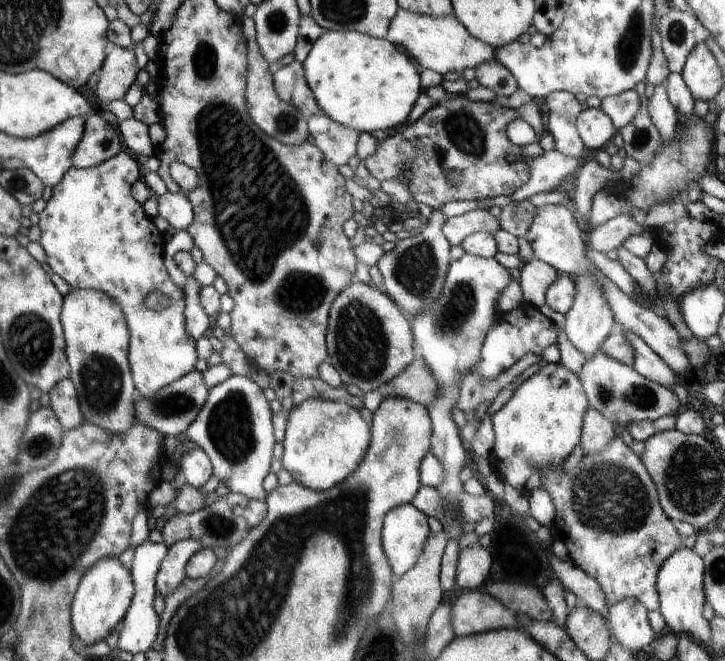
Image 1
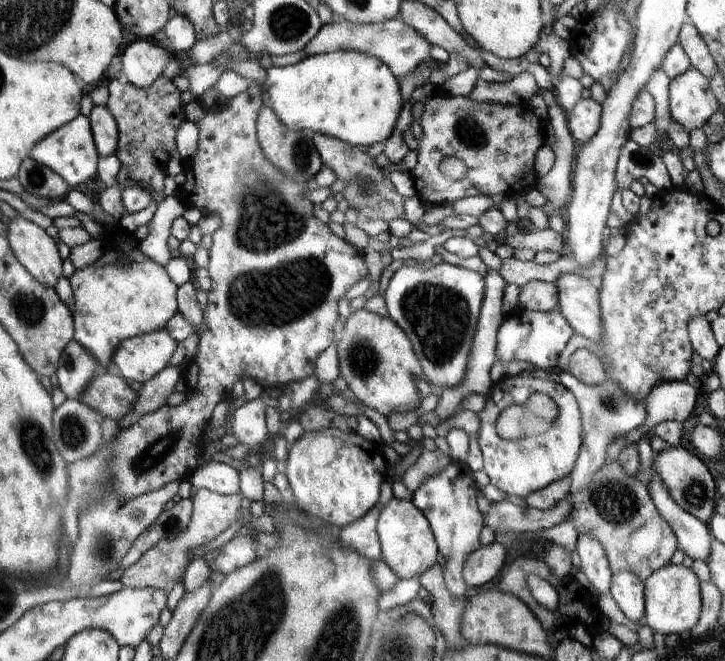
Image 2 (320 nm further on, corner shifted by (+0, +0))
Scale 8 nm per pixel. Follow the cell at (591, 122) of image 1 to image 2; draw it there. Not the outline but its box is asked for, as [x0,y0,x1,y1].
[565,99,602,145]

